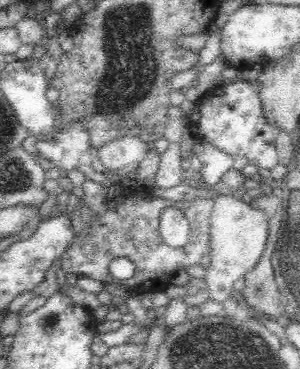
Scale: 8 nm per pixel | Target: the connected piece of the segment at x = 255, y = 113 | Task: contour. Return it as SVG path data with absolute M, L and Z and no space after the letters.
M239 78L206 91L197 101L201 103L199 111L202 116L198 122L189 122L188 129L195 138L210 142L212 146L234 156L234 160L245 157L249 164L265 170L278 164L275 141L278 128L264 116L257 90L256 83Z

